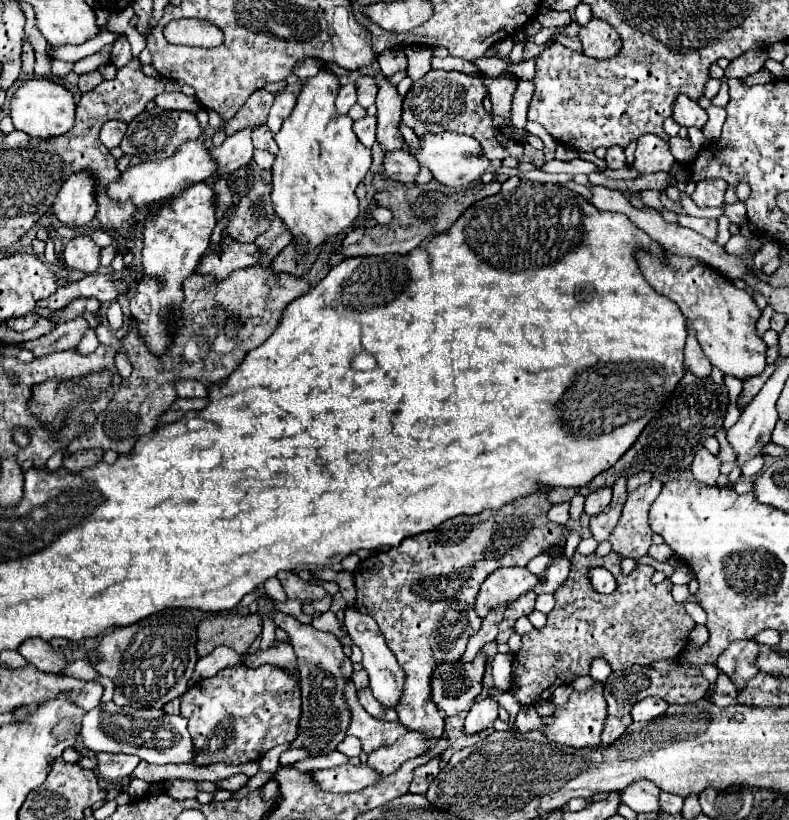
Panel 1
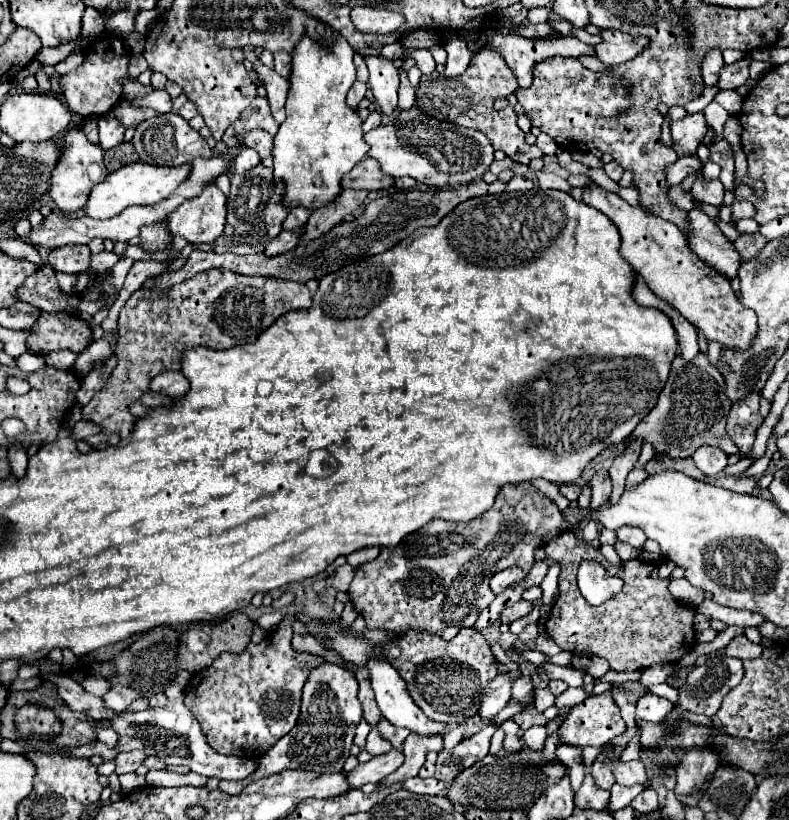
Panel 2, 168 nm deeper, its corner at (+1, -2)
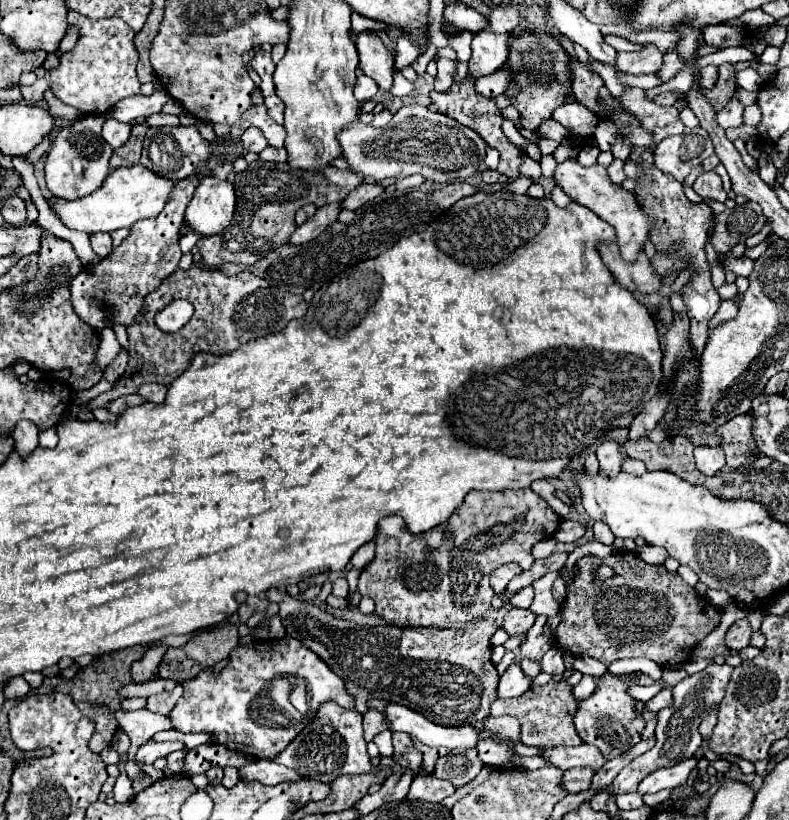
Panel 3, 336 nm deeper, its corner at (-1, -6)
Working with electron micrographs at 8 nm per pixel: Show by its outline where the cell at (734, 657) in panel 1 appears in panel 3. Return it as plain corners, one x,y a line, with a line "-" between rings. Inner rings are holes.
740,619
736,621
728,633
726,633
726,645
734,651
740,651
744,647
750,645
750,635
752,635
752,629
750,629
750,623
748,619

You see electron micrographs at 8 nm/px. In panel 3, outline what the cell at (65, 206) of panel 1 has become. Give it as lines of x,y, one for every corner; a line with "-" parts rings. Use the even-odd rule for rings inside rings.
88,115
86,119
80,119
62,127
58,135
54,137
54,143
46,155
46,183
54,197
60,199
80,199
88,193
92,193
110,173
108,161
112,155
112,147
102,139
100,129
104,123
104,115

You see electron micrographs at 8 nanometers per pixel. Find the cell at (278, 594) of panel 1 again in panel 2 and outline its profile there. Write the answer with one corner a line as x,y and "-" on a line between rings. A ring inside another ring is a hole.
294,613
284,615
284,619
278,623
276,633
268,635
264,641
250,643
250,647
242,655
220,655
210,667
204,671
198,671
192,677
192,689
186,693
184,705
192,711
196,721
200,723
208,745
214,751
220,751
222,755
236,755
240,759
260,759
260,755
268,753
272,745
288,735
292,727
296,725
298,713
300,713
300,695
304,681
308,677
308,671
322,663
322,657
298,653
292,649
292,623
296,621

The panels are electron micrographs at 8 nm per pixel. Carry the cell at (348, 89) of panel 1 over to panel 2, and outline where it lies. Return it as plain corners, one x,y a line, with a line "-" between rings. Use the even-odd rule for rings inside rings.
356,81
352,87
350,87
350,91
348,91
348,97
346,97
346,103
348,103
348,107
352,107
352,109
356,109
358,107
358,103
364,99
364,95
366,95
366,83
360,83
360,81

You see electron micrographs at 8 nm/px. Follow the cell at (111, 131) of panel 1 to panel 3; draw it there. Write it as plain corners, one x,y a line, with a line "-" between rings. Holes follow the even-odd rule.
106,119
104,127
102,127
102,137
106,139
106,143
116,149
120,145
124,145
130,137
130,125
128,123
118,123
116,119

